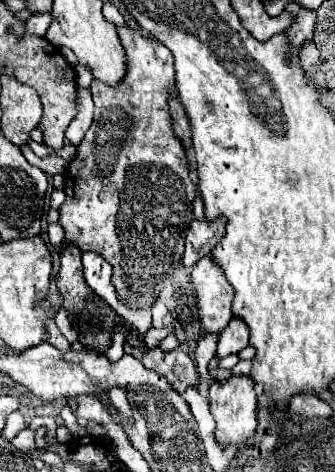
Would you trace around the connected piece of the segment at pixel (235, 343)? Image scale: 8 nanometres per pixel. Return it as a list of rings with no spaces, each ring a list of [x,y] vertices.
[[[231,319],[227,329],[219,335],[215,357],[223,359],[223,357],[227,357],[231,353],[239,353],[243,347],[247,347],[247,343],[249,343],[247,325],[241,323],[239,319]]]

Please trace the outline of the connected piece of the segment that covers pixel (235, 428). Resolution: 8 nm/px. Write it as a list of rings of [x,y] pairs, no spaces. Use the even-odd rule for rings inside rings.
[[[231,375],[225,383],[213,381],[211,389],[209,389],[209,409],[215,419],[215,431],[213,431],[215,441],[221,447],[235,445],[237,449],[243,449],[247,445],[247,441],[253,437],[255,427],[257,427],[257,415],[255,415],[257,397],[255,397],[251,379],[243,377],[243,375],[241,377]]]

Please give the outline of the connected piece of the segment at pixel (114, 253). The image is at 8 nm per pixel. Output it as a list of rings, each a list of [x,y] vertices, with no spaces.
[[[129,25],[117,27],[117,33],[119,33],[121,43],[123,43],[125,53],[127,53],[127,75],[125,75],[125,79],[121,81],[121,85],[117,89],[111,89],[111,87],[103,85],[101,81],[93,81],[91,83],[91,93],[93,93],[93,101],[95,101],[95,119],[93,119],[93,125],[89,127],[89,131],[85,133],[81,145],[77,147],[77,157],[71,159],[71,163],[67,167],[67,173],[65,173],[65,177],[67,177],[67,185],[65,185],[67,199],[59,207],[59,215],[61,215],[59,223],[65,229],[63,247],[75,245],[81,251],[99,253],[107,263],[113,265],[113,285],[115,285],[115,293],[117,293],[119,301],[127,301],[131,309],[149,309],[159,297],[159,291],[161,291],[161,285],[163,285],[163,277],[171,275],[175,271],[175,267],[181,263],[181,255],[185,251],[183,235],[187,235],[187,227],[193,221],[191,205],[193,205],[193,201],[197,197],[197,187],[189,179],[189,161],[185,157],[185,149],[183,149],[181,141],[175,137],[173,127],[171,127],[171,115],[169,115],[169,105],[167,105],[169,89],[175,87],[175,67],[173,67],[171,51],[165,45],[161,45],[159,41],[149,39],[141,31],[131,29]]]

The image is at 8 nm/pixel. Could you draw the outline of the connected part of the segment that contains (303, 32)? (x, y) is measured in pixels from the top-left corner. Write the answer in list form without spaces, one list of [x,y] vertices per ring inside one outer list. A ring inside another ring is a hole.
[[[301,9],[297,13],[297,21],[285,31],[287,39],[289,39],[289,45],[291,47],[303,47],[305,43],[311,41],[313,37],[313,27],[315,27],[315,11],[305,11]]]

